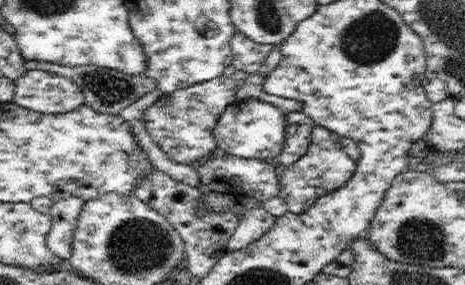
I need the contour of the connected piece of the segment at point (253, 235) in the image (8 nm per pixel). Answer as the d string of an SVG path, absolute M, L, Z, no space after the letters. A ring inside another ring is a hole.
M262 205L249 210L247 214L240 218L234 234L228 239L228 252L244 248L258 240L274 226L275 220L276 217Z

